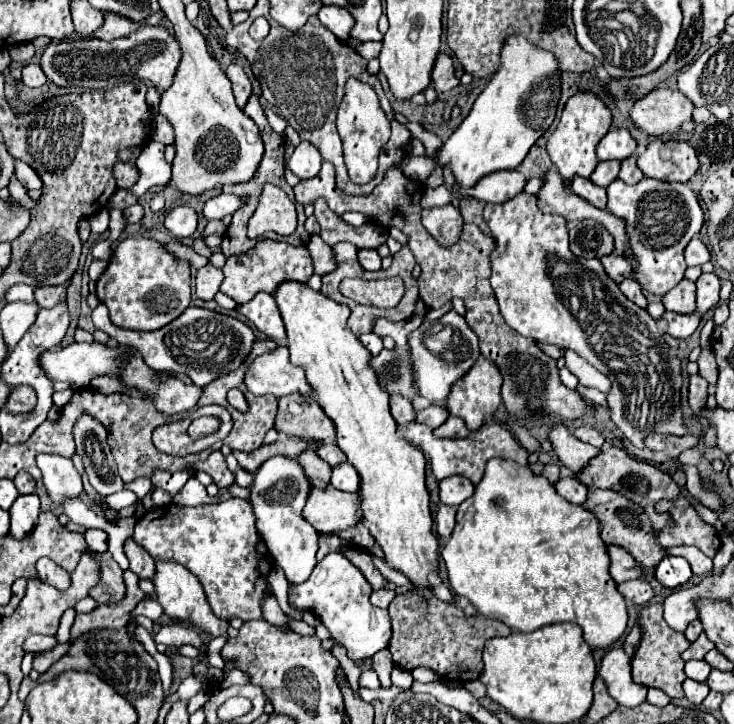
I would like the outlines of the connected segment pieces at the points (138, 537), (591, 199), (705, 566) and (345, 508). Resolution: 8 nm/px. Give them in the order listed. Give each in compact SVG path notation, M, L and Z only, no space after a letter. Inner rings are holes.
M228 499L204 507L180 507L174 503L154 507L136 521L132 541L142 545L154 561L174 561L194 573L216 617L226 621L236 617L242 621L264 619L262 605L272 595L268 575L274 559L256 531L256 517L246 499Z
M574 177L572 179L572 191L576 195L580 195L582 199L586 199L588 203L596 205L598 209L606 209L606 189L594 185L590 179L584 179L584 177Z
M666 549L664 553L666 555L680 555L680 557L684 557L690 563L692 573L698 575L698 577L706 577L706 575L712 573L712 559L706 557L698 549Z
M332 485L328 489L312 487L302 515L322 533L338 533L356 527L364 519L360 511L360 495L338 491Z

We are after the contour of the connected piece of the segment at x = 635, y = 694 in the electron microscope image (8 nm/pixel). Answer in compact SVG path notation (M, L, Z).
M610 649L600 667L600 677L608 683L610 695L626 707L638 707L646 701L646 687L638 685L630 675L630 657L620 649Z

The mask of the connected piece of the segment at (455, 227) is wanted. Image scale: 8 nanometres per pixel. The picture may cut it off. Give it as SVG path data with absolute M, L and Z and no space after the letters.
M448 203L442 207L424 209L422 211L422 225L440 245L450 247L460 239L464 219L462 219L460 211L452 203Z

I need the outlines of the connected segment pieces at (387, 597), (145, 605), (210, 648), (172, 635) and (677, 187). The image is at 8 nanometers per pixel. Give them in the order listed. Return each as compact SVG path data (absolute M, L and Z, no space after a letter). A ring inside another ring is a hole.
M378 589L378 591L372 593L370 601L372 601L376 607L388 607L390 601L394 599L394 595L396 595L396 593L390 591L390 589Z
M155 599L143 600L130 613L133 619L138 615L145 616L152 621L156 621L163 613L161 605Z
M216 637L209 641L206 650L206 657L211 665L219 668L224 666L224 660L220 656L220 652L226 641L227 639L224 637Z
M172 625L172 627L162 627L158 633L156 633L156 643L162 643L170 649L176 649L184 643L188 645L194 645L194 647L202 647L202 637L198 635L196 629L192 627L182 627L182 625Z
M646 177L634 185L616 179L608 185L608 211L628 223L630 245L640 263L634 277L640 281L642 289L664 295L676 287L686 271L684 247L704 223L704 213L692 189L686 183L664 183Z

